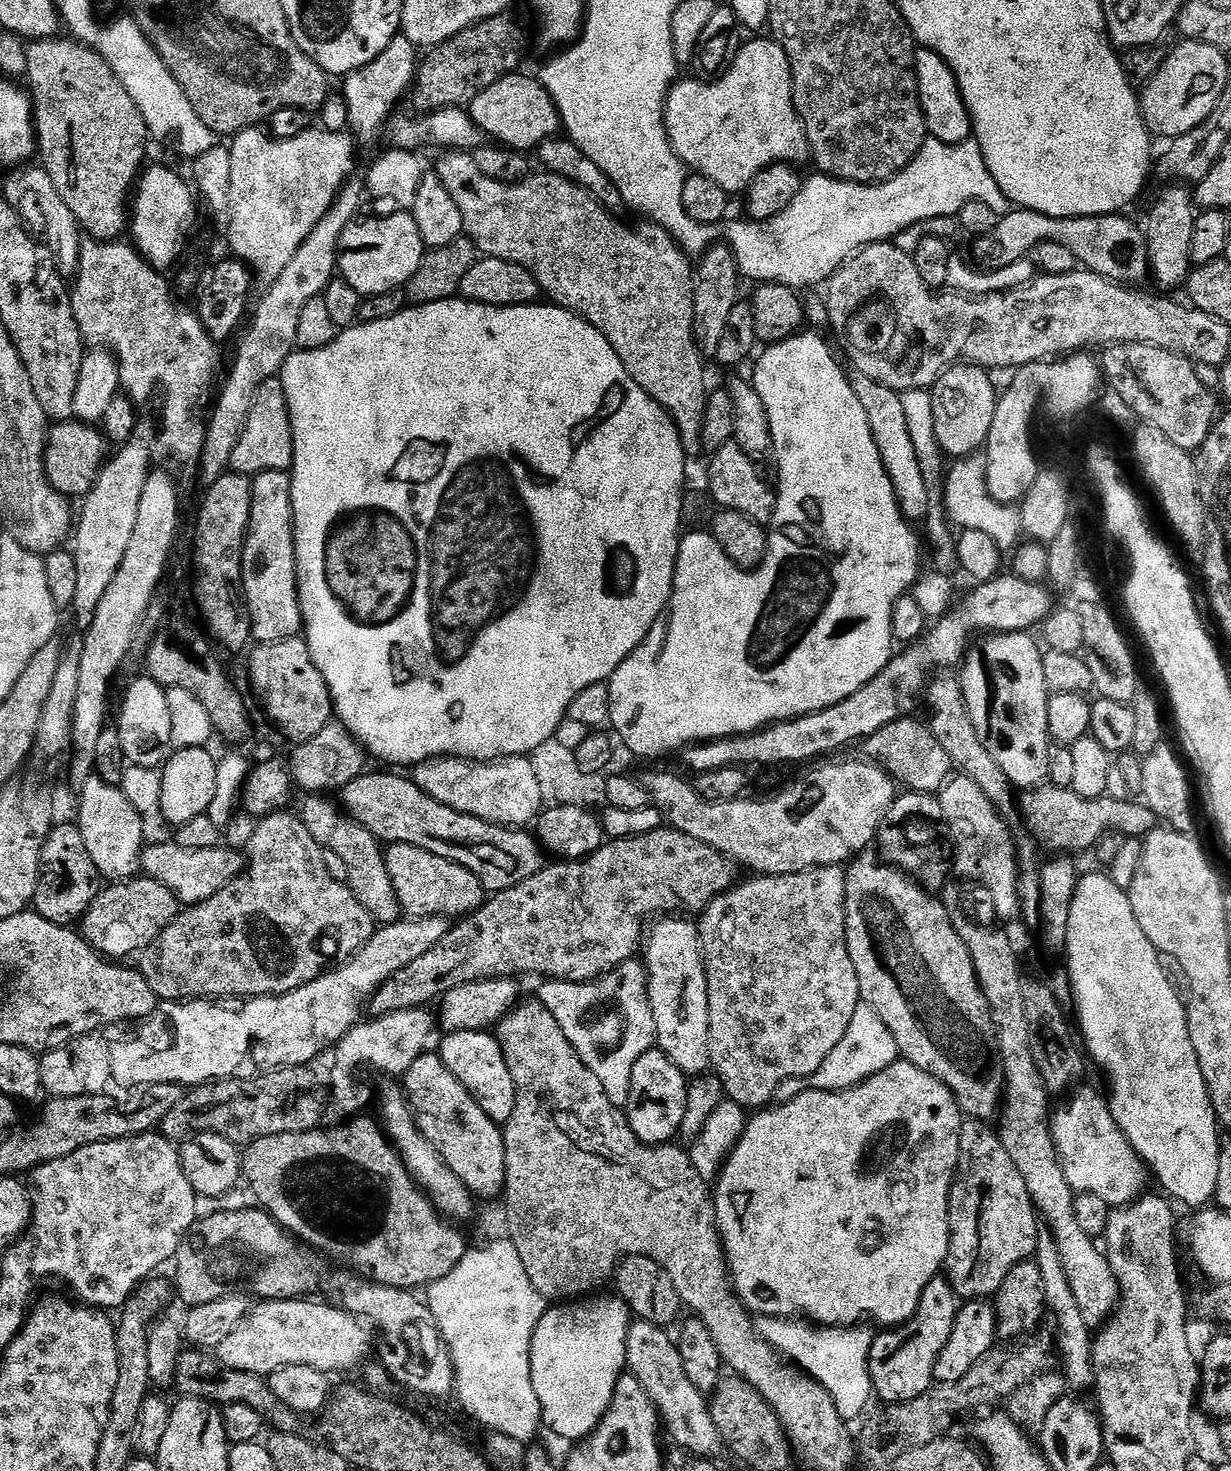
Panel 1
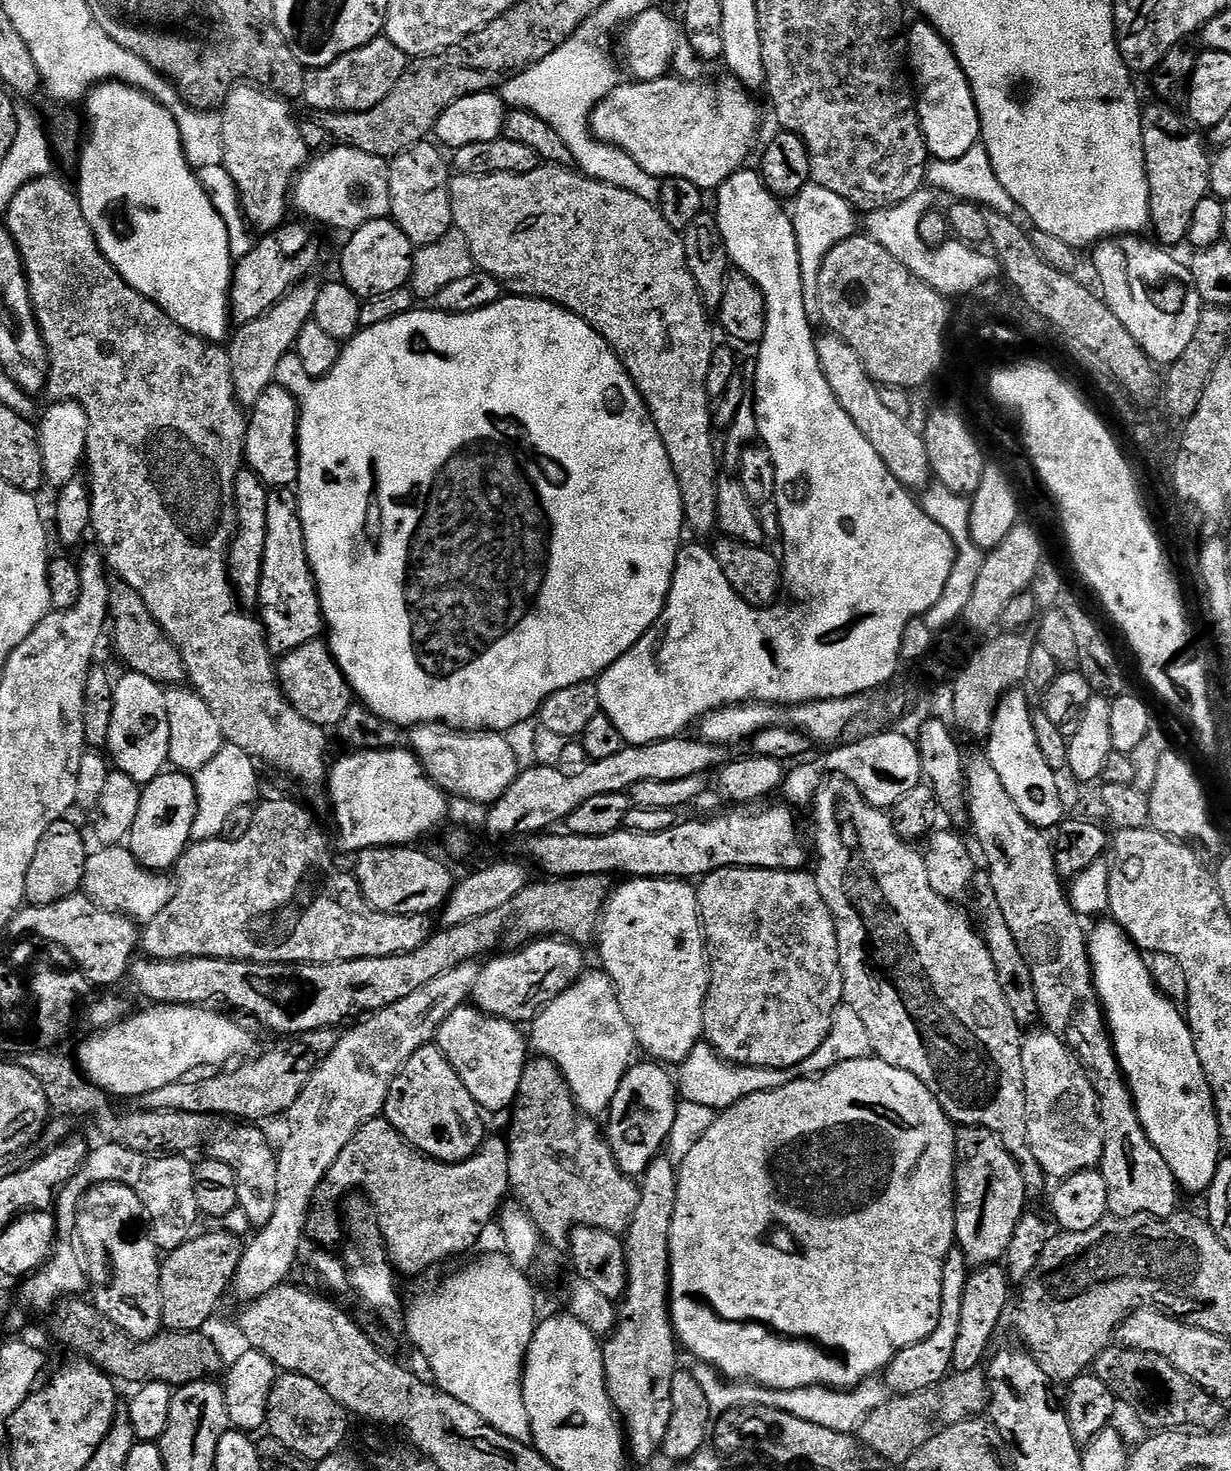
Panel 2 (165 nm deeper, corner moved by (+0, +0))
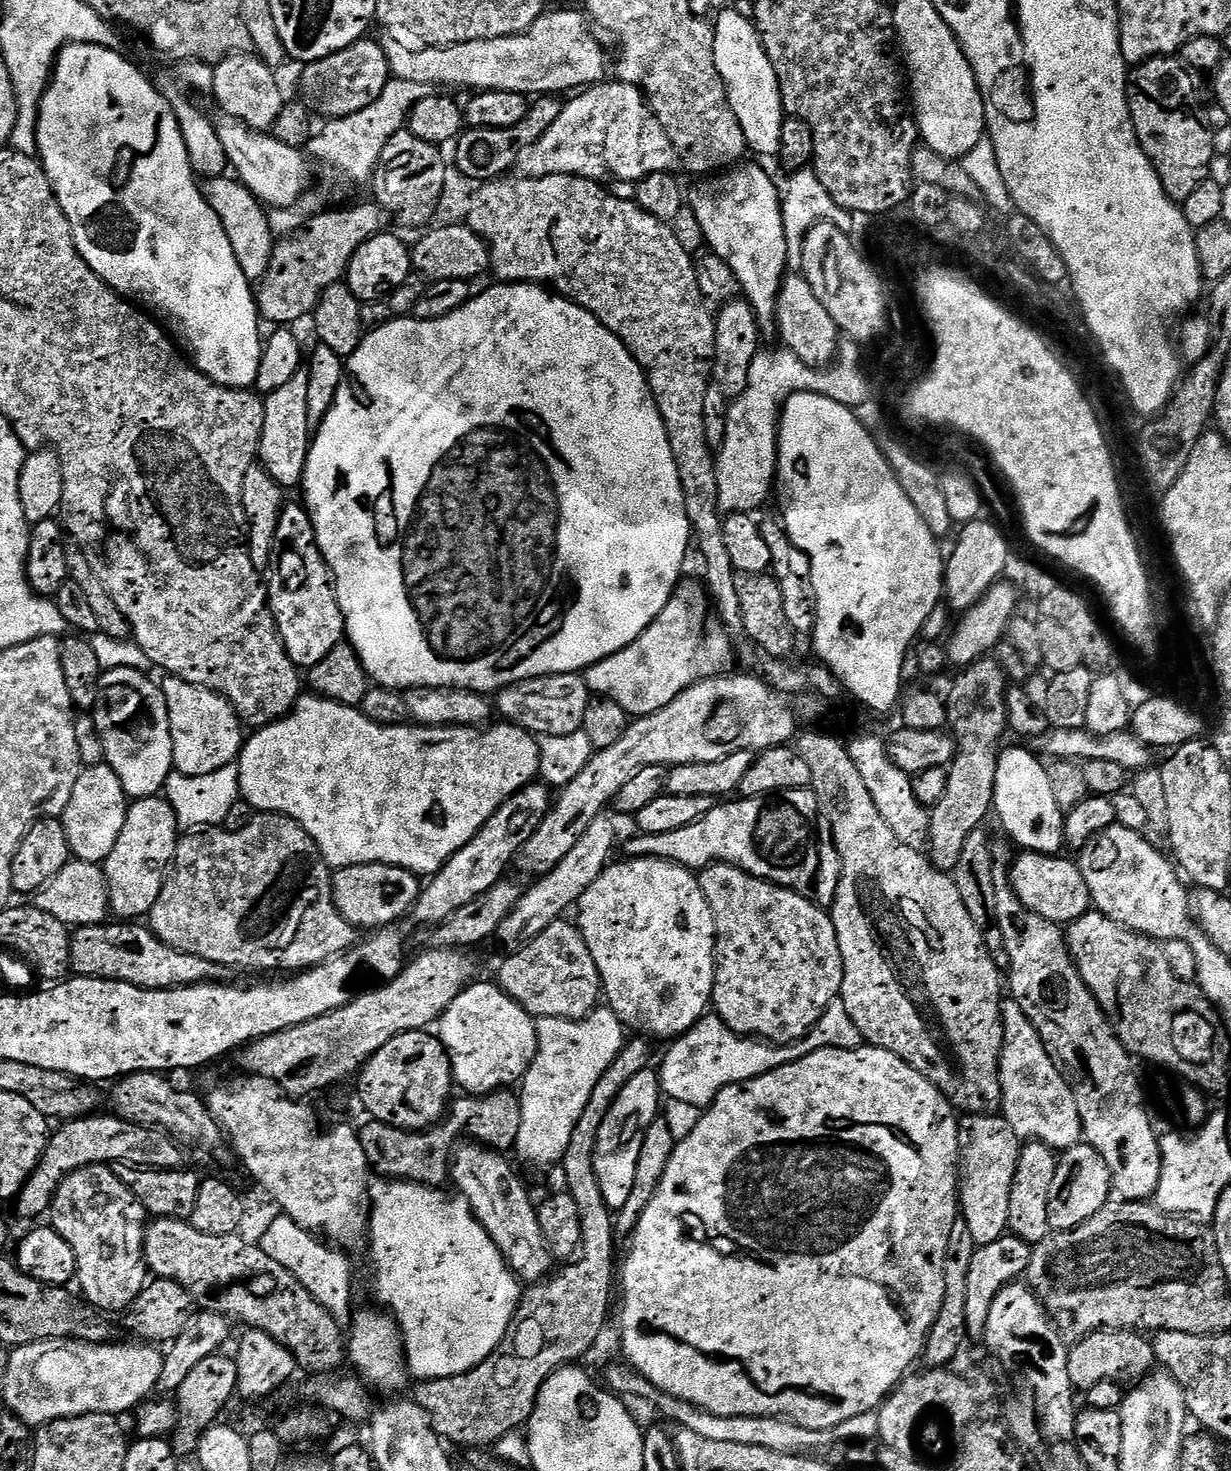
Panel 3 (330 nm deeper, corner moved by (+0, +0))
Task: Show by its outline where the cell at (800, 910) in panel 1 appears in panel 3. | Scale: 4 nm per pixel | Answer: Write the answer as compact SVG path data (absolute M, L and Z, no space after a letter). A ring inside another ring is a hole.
M714 863L708 868L701 868L698 879L702 886L702 894L706 894L706 902L710 902L710 910L714 914L714 926L716 927L716 973L714 974L714 986L712 987L712 1003L715 1015L727 1028L734 1030L739 1036L751 1036L759 1038L770 1044L789 1044L798 1038L802 1038L822 1018L826 1006L837 1000L842 986L842 950L838 950L838 934L834 930L834 922L831 915L821 905L811 904L806 898L788 888L779 888L777 884L770 884L767 880L759 880L749 872L743 872L741 868L735 868L733 864Z

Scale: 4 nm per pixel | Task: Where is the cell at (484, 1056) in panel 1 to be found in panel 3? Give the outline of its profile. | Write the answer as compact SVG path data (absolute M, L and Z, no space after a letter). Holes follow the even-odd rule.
M480 983L465 986L438 1021L438 1035L452 1063L455 1087L470 1096L488 1096L492 1092L519 1085L536 1057L536 1020L522 1005L514 1002L514 998L506 995L499 983Z

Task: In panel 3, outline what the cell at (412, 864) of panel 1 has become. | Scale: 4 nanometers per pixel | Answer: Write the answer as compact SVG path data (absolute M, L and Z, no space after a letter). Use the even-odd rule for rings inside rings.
M355 864L335 869L332 877L336 909L357 930L379 930L395 925L399 916L407 917L420 897L421 887L421 877L415 872L393 864Z

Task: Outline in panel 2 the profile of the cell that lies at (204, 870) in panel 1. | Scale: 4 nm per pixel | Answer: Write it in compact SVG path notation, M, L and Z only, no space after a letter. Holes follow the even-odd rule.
M100 846L89 855L84 871L83 895L90 897L93 904L109 908L112 912L121 912L130 916L141 925L148 924L170 902L174 891L174 880L171 875L162 872L151 872L134 858L126 846Z

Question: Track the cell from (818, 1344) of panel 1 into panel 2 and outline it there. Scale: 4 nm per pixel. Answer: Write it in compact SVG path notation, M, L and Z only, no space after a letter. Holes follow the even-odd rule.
M696 1362L693 1365L690 1368L691 1374L706 1393L706 1402L713 1414L723 1414L735 1408L742 1408L745 1404L761 1404L767 1408L782 1410L786 1414L794 1414L794 1418L826 1426L826 1430L855 1433L861 1422L874 1410L878 1410L878 1406L882 1406L886 1399L885 1385L876 1378L869 1378L851 1390L817 1386L783 1392L773 1388L761 1388L758 1384L747 1382L726 1382L725 1377L721 1376L712 1365L703 1362Z

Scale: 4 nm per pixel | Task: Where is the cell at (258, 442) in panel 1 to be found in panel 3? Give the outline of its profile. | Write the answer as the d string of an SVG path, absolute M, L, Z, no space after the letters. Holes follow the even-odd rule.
M302 366L295 374L287 377L283 382L277 383L276 387L263 397L264 421L262 422L262 434L260 435L258 460L270 476L274 478L274 482L278 482L280 487L285 490L291 490L295 484L297 487L304 479L310 447L309 387L310 374L307 367Z

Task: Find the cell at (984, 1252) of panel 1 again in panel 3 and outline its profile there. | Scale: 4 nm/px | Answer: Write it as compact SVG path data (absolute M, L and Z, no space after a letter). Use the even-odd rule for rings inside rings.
M968 1114L959 1121L960 1163L958 1165L958 1212L970 1226L976 1245L998 1242L1008 1232L1010 1190L1014 1186L1014 1170L1018 1166L1022 1141L1018 1133L1000 1114Z

